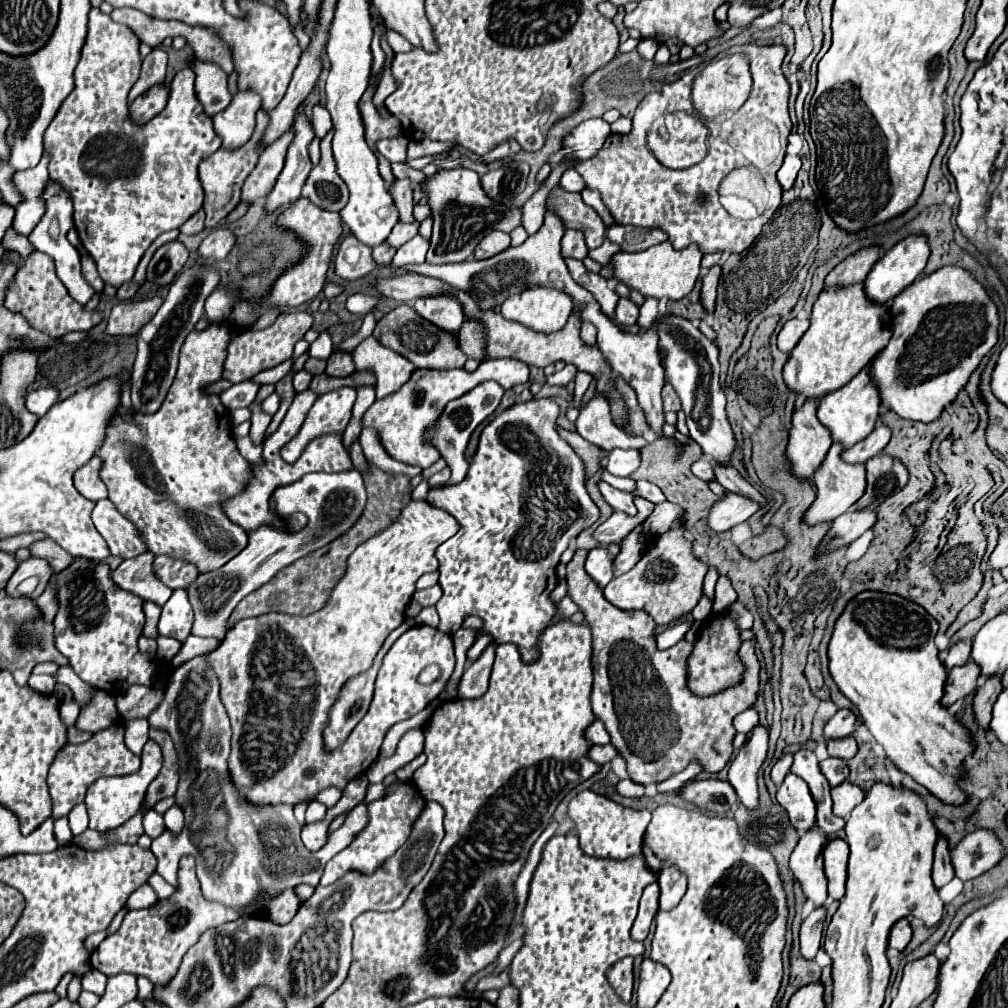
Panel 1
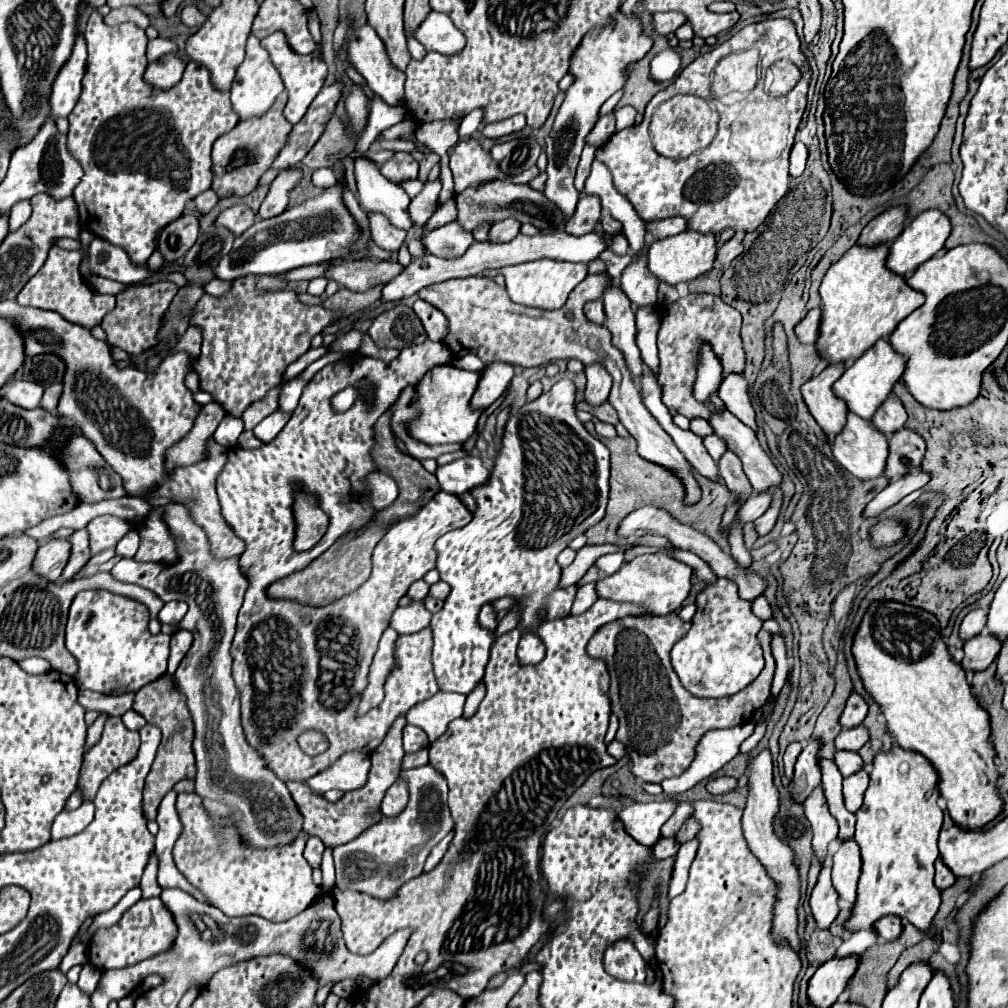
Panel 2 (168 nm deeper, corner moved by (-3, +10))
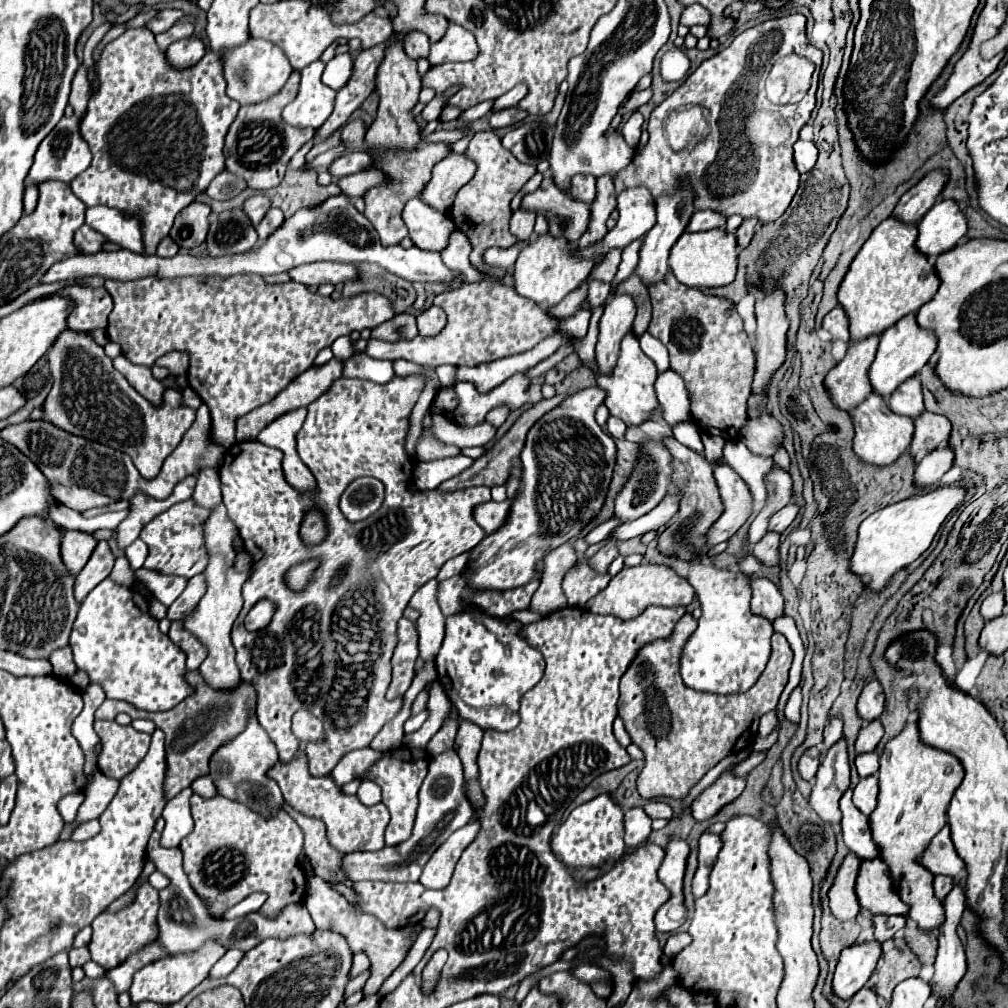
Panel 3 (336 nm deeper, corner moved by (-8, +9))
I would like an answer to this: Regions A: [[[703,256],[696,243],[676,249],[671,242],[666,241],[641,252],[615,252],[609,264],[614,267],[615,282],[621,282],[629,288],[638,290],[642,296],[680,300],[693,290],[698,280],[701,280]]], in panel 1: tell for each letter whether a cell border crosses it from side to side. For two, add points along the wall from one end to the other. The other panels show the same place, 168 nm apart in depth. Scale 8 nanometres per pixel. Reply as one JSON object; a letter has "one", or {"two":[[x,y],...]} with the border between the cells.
{"A":"one"}

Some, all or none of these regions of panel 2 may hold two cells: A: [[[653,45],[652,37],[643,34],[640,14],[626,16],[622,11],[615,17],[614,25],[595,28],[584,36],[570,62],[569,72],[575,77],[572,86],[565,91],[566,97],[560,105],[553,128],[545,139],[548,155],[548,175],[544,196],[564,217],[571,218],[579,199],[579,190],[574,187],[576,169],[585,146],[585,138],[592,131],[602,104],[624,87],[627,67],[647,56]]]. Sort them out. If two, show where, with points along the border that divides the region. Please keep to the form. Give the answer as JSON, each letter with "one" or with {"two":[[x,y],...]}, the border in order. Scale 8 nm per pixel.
{"A":"one"}

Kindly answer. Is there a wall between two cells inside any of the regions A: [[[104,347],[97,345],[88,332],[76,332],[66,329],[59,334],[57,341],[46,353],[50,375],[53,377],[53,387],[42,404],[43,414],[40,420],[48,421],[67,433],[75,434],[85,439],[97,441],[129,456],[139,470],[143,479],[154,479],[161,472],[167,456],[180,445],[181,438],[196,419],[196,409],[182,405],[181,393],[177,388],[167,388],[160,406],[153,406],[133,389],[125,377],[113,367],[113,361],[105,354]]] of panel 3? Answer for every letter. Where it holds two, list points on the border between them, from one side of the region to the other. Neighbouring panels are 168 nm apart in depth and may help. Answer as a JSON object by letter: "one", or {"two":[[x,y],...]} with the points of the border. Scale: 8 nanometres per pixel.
{"A":"one"}

